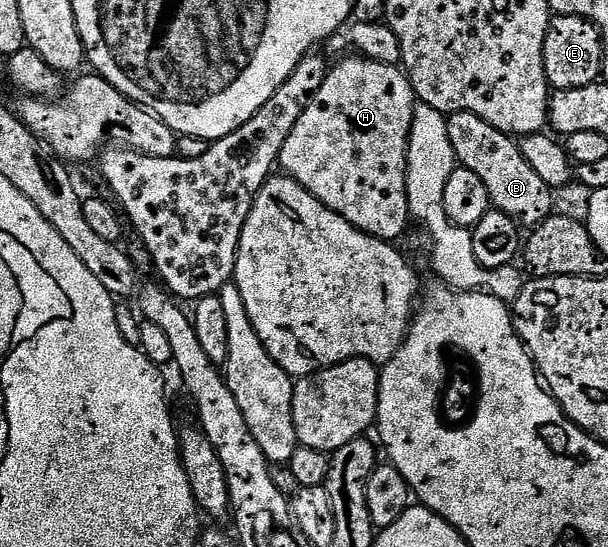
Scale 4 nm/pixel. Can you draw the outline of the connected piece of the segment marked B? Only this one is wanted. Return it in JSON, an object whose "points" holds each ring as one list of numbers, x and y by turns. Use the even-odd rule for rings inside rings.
{"points":[[471,112,449,113,446,125,448,126,448,139,452,142,454,159,461,167,472,170,472,174,480,177,484,187,488,189,491,205,497,211,508,215,518,226,526,230,533,230,551,215,555,193,528,166,524,158,519,141,515,137,496,130,484,118]]}

